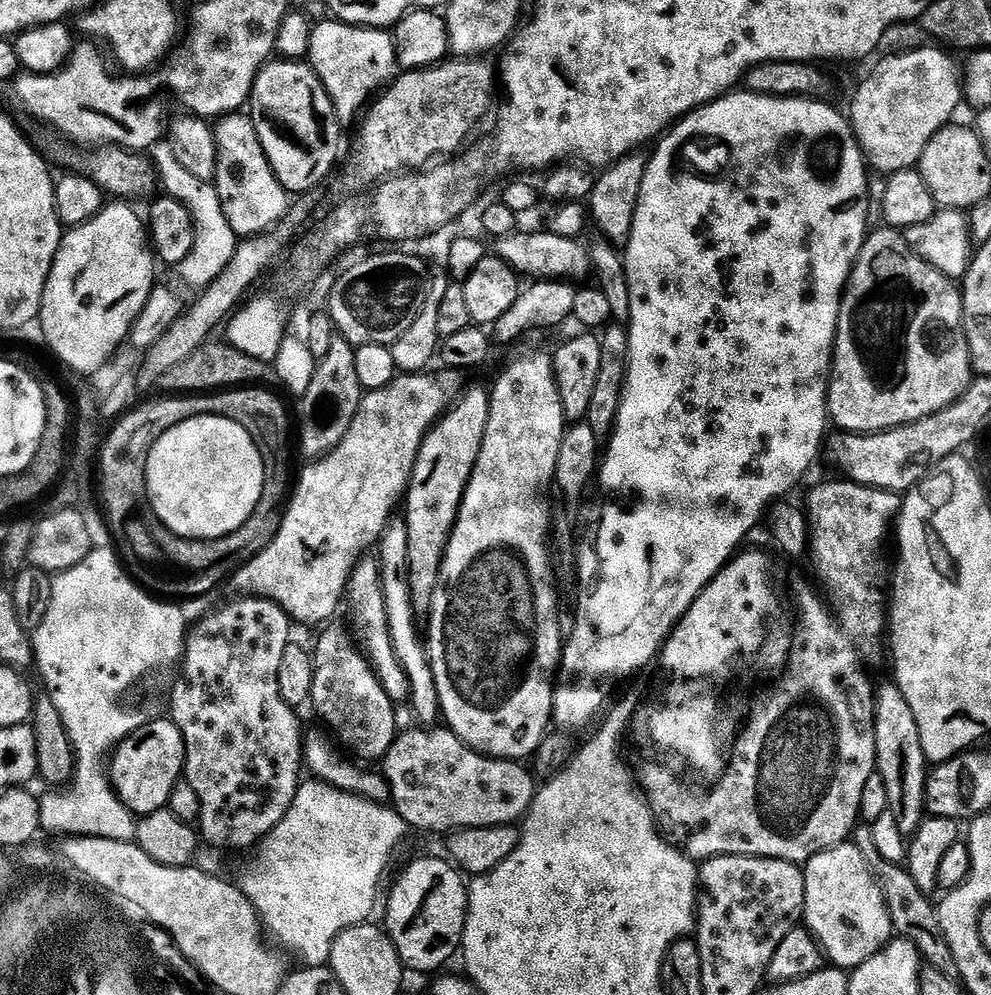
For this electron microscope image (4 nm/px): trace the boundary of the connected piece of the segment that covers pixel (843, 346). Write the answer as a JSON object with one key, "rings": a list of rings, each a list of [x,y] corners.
{"rings":[[[880,226],[877,232],[876,229],[869,231],[840,302],[836,346],[828,381],[831,423],[847,432],[885,432],[887,428],[897,428],[942,410],[957,400],[973,379],[972,356],[964,333],[961,289],[937,268],[931,268],[908,245],[903,231],[887,226]]]}

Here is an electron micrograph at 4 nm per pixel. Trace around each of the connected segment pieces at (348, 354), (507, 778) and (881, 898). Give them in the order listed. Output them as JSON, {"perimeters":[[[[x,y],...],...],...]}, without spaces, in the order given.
{"perimeters":[[[[337,334],[334,346],[330,346],[330,354],[317,360],[314,378],[310,378],[306,394],[299,397],[298,440],[300,436],[301,450],[312,456],[308,458],[327,456],[334,446],[338,446],[338,442],[342,442],[342,438],[346,438],[346,430],[350,430],[350,422],[354,422],[354,414],[358,414],[365,389],[359,384],[355,354],[352,341]]],[[[413,726],[397,735],[382,761],[391,807],[408,823],[409,829],[417,828],[420,832],[451,834],[461,828],[502,828],[523,821],[536,797],[537,777],[531,771],[528,773],[523,763],[501,760],[471,747],[459,734],[447,726]]],[[[852,842],[835,844],[811,856],[803,869],[806,898],[802,924],[820,945],[829,965],[854,970],[888,945],[894,931],[887,898],[875,874],[867,868],[862,850]]]]}

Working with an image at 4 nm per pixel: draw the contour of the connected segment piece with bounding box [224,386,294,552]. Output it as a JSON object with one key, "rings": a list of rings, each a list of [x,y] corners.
{"rings":[[[241,386],[224,390],[224,404],[232,404],[236,408],[234,422],[238,422],[251,432],[260,445],[260,452],[264,456],[264,489],[262,498],[254,510],[254,514],[247,522],[228,535],[228,544],[232,548],[241,548],[244,552],[244,544],[248,544],[253,550],[259,549],[276,537],[276,531],[280,529],[282,513],[286,507],[286,501],[290,496],[290,485],[294,480],[292,468],[288,465],[288,439],[294,436],[294,420],[288,417],[288,408],[280,396],[272,393],[268,386]]]}

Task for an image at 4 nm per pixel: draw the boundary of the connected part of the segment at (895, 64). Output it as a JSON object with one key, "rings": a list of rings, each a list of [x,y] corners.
{"rings":[[[916,48],[913,52],[896,52],[893,56],[888,56],[885,60],[880,60],[876,64],[876,69],[861,82],[856,88],[856,97],[852,100],[852,112],[850,111],[850,119],[852,121],[852,129],[856,135],[856,140],[860,144],[860,149],[864,152],[864,159],[873,169],[876,168],[883,174],[891,174],[893,172],[901,172],[907,168],[916,168],[920,163],[922,154],[926,150],[926,146],[930,142],[930,138],[934,138],[934,134],[938,134],[938,130],[948,127],[953,123],[956,111],[962,107],[962,101],[965,99],[964,86],[962,83],[962,68],[956,65],[946,53],[940,48]]]}

